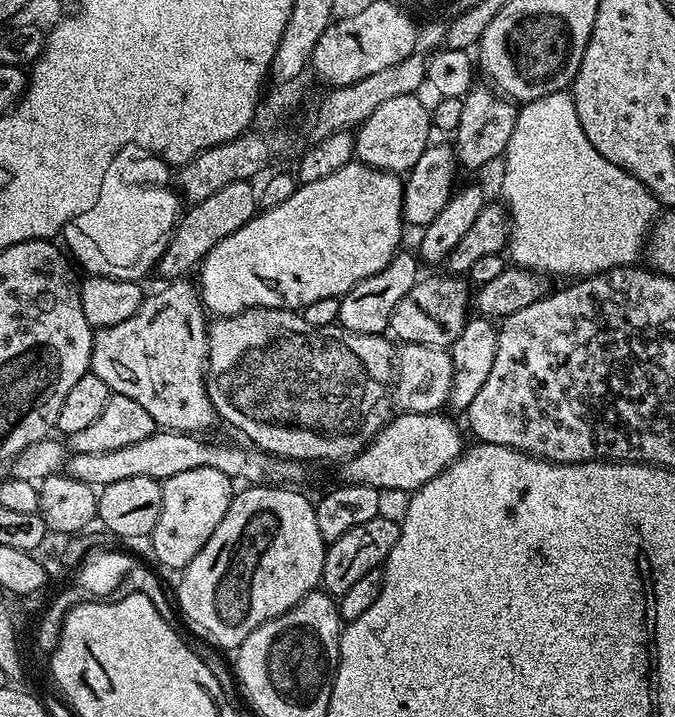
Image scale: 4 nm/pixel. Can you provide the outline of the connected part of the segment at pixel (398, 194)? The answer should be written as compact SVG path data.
M349 162L346 166L334 170L334 174L326 174L326 178L318 178L318 182L300 184L296 192L290 194L290 198L286 198L286 202L282 202L282 206L257 211L252 220L246 222L246 226L234 230L234 234L230 234L226 238L222 238L222 242L218 242L218 246L214 246L214 250L210 250L210 254L206 254L198 265L198 273L200 272L200 280L198 279L200 299L204 301L205 309L213 317L219 318L221 316L237 316L245 308L302 310L310 302L318 302L318 298L330 298L331 296L339 298L345 292L349 292L355 284L370 278L374 274L378 274L390 263L401 247L400 235L403 234L404 228L406 229L404 219L404 180L394 172L383 172L359 162Z

